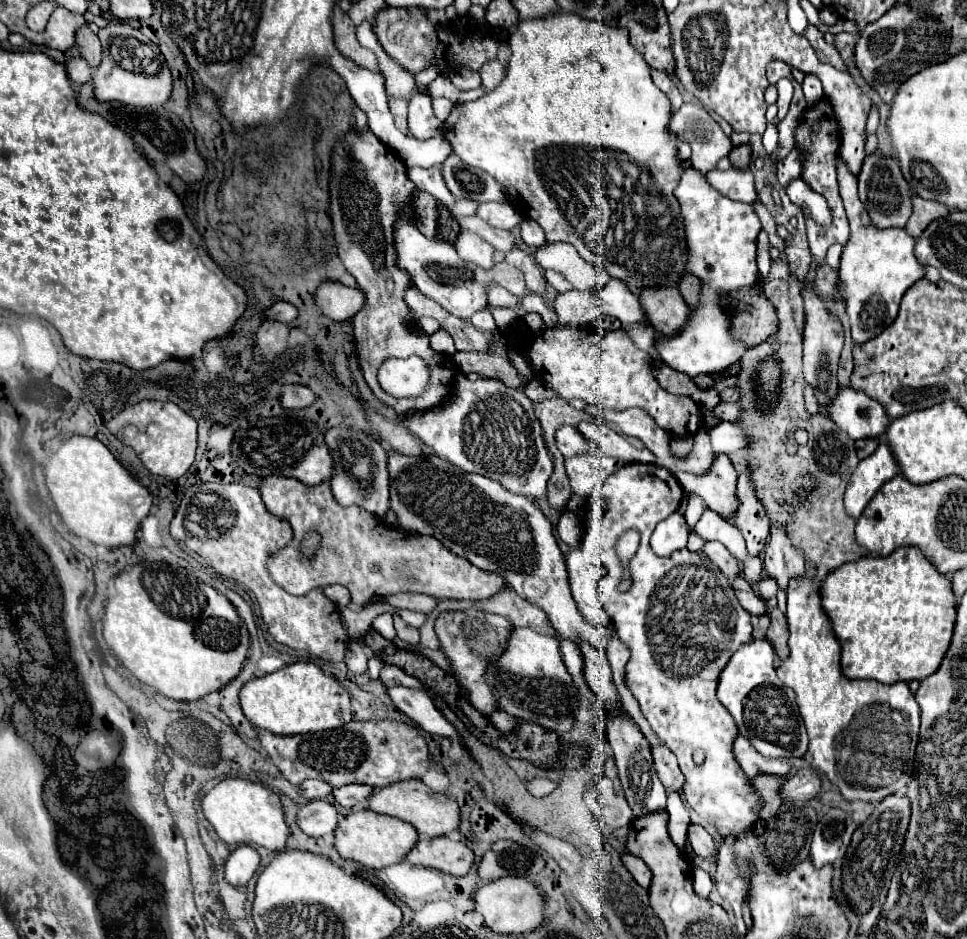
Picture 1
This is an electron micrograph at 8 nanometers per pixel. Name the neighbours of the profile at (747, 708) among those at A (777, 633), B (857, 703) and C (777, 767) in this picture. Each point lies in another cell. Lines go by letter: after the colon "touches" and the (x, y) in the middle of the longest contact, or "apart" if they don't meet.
A: touches (773, 647)
B: touches (797, 706)
C: touches (761, 753)

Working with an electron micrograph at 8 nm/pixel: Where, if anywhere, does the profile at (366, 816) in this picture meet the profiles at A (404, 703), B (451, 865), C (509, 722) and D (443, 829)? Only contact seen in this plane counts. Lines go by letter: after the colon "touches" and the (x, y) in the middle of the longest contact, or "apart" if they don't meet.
A: apart
B: touches (411, 849)
C: apart
D: touches (394, 817)

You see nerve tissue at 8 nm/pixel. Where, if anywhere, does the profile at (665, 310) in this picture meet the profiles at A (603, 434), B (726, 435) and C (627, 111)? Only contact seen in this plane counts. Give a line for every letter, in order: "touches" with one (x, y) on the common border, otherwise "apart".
A: apart
B: apart
C: touches (656, 285)

